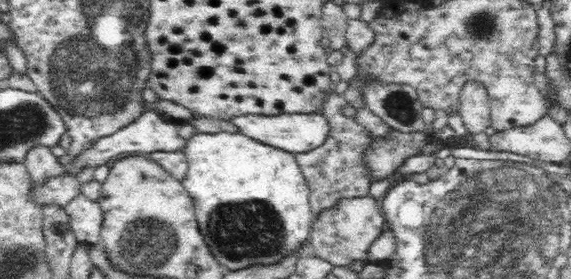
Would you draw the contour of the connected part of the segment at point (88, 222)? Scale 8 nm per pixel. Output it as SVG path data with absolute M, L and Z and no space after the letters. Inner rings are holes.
M80 193L65 207L68 215L68 224L76 235L76 241L82 244L100 243L103 212L96 201Z

